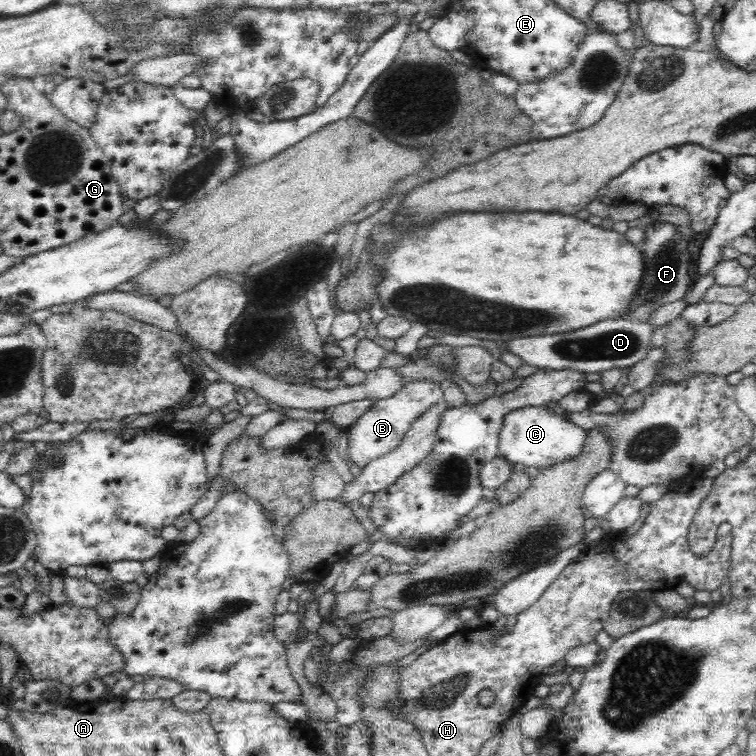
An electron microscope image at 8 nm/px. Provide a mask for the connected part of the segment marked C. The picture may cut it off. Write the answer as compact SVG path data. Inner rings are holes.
M524 406L511 411L501 424L498 457L513 464L524 464L525 467L550 468L556 462L580 454L586 440L583 428L544 407Z

